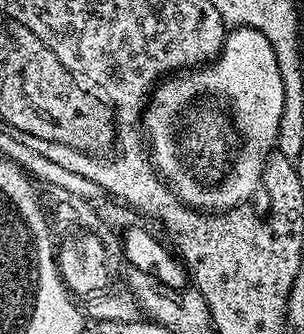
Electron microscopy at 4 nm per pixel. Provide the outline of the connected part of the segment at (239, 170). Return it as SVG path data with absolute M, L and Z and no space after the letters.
M232 28L224 37L224 49L215 60L200 65L199 68L187 69L186 74L172 74L160 81L150 93L150 99L143 109L143 117L146 119L146 136L156 140L156 160L160 164L188 164L188 180L184 180L178 188L179 195L186 198L189 205L203 214L221 214L231 212L237 206L247 205L247 200L262 188L262 169L266 166L269 156L273 155L276 148L276 139L280 129L282 118L282 106L284 105L284 87L282 86L282 74L278 70L278 58L270 46L270 42L261 32L253 28Z

